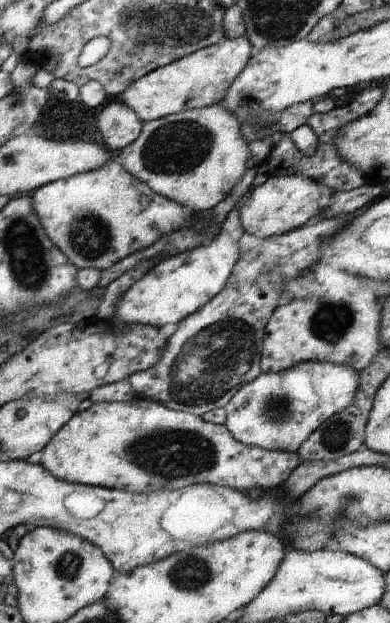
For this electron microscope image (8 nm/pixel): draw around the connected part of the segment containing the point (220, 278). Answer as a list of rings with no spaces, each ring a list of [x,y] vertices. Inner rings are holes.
[[[233,209],[212,240],[168,260],[159,261],[140,274],[117,302],[113,319],[119,320],[123,325],[151,325],[159,328],[177,325],[195,310],[201,310],[211,298],[215,298],[223,290],[231,273],[235,271],[240,257],[239,239],[243,233],[239,212]]]

